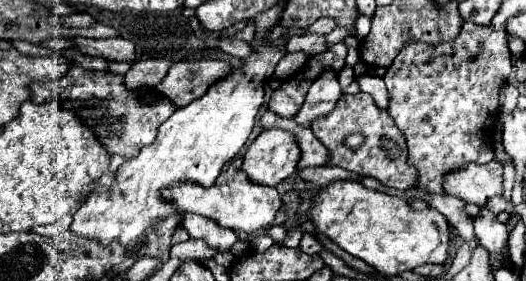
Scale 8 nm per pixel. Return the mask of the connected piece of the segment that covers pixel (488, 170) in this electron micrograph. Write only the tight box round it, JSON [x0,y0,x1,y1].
[443,160,503,206]

